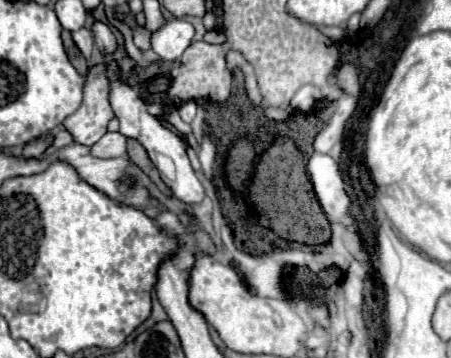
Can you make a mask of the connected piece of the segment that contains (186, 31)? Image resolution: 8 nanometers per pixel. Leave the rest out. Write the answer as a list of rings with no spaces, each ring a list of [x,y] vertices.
[[[171,18],[151,34],[151,48],[161,60],[173,62],[181,58],[185,48],[193,42],[193,34],[195,30],[187,20]]]

